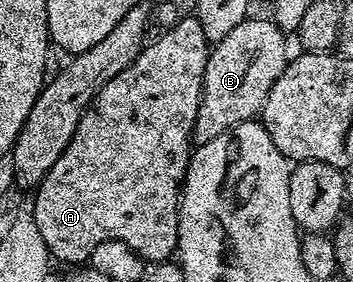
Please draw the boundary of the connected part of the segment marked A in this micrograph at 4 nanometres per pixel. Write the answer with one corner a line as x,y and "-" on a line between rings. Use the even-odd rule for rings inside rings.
189,17
178,21
173,27
167,28
156,40
149,42
141,51
140,56
129,67
122,69
118,77
110,77
106,85
94,97
92,104
85,109
82,121
78,121
78,129
74,129
74,137
70,137
70,145
54,161
50,173
34,191
34,219
38,223
38,230
48,246
48,252
53,260
61,259
68,265
80,265
91,260
94,249
102,245
102,241
122,241
132,251
135,251
141,259
155,265
171,260
177,254
176,242
178,241
178,221
180,220
180,189
184,182
184,174
188,168
189,158
194,150
192,130
194,121
198,117
198,105
202,97
202,81
206,73
206,61
210,44
206,33
202,33
202,25
195,17

